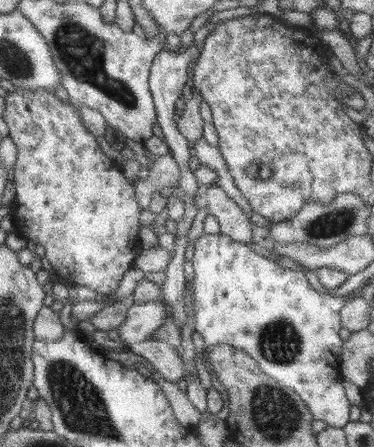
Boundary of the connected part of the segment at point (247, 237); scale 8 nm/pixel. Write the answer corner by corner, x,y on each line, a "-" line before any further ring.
216,184
206,188
202,197
209,213
218,220
220,233
236,242
251,245
252,225
249,216
220,185

